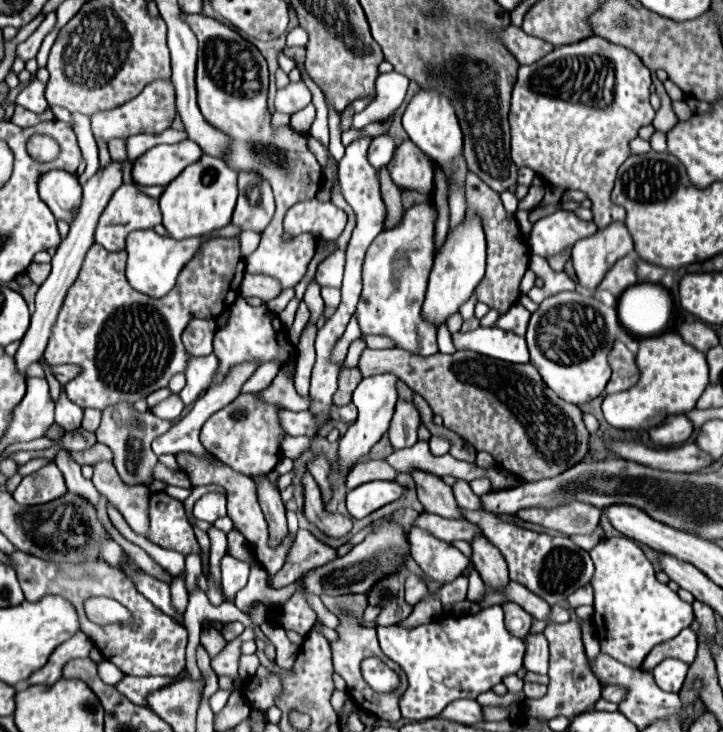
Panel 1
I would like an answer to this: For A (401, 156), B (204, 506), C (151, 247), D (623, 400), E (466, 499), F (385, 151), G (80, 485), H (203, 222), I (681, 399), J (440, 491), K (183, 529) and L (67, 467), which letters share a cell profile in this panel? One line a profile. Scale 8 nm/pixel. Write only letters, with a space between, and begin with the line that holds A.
A
B
C
D I
E
F
G L
H
J
K

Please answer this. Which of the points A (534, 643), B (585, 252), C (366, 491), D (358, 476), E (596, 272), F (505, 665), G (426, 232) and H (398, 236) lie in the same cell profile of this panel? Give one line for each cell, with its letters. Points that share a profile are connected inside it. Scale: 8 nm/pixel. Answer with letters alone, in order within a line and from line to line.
A
B E
C
D
F
G H

